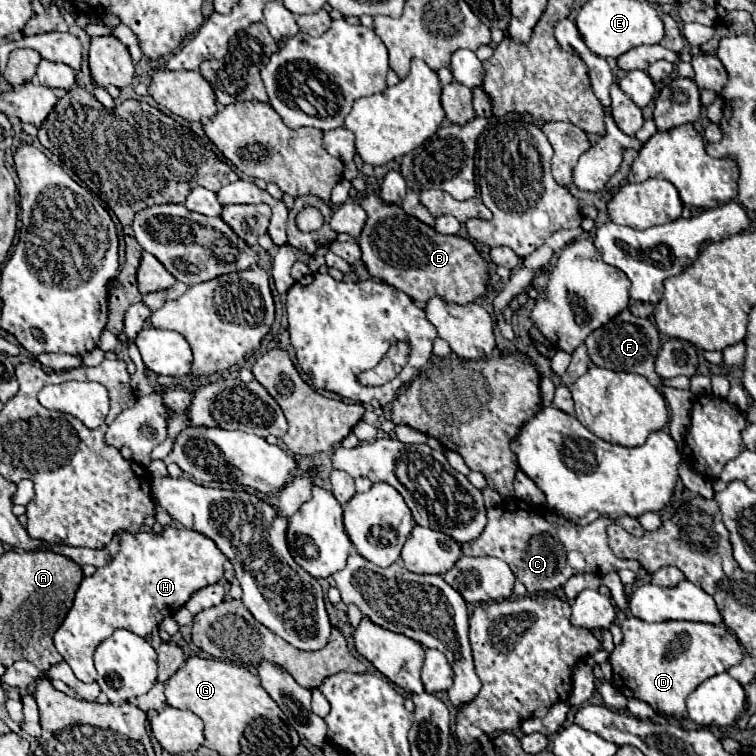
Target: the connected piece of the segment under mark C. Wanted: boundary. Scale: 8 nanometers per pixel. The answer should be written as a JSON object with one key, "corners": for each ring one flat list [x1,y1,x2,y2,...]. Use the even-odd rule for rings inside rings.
{"corners":[[506,500,500,506,488,508,486,516,488,524,484,532,478,538,462,544,462,552,474,558,496,556,504,560,512,568,516,578,528,588,528,592,556,590,578,572,592,572,604,576,622,568,632,568,632,572,640,570,638,562,620,560,614,556,606,534,606,528,612,524,612,520,598,518,588,526,578,526,564,520,552,510,546,510,542,506,530,506,522,500],[572,554,576,554,578,558,574,558]]}

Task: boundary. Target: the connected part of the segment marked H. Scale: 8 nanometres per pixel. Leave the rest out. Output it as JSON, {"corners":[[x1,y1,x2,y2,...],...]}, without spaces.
{"corners":[[164,526,162,534,124,532,120,536,120,550,112,562,82,580,66,620,54,634,56,650,78,680,94,682,94,650,102,640,120,628,148,638,160,622,166,616,174,616,192,594,220,582,226,560,214,540,190,528]]}

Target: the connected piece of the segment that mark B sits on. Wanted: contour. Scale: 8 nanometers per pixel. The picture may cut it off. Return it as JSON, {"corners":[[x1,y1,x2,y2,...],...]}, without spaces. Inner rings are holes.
{"corners":[[378,196,364,198,362,208,366,210,368,220,358,244,362,248,362,260,372,276,382,278,386,284,406,292,420,304,426,304,432,296,440,296,454,304,468,304,486,294,486,262,468,240,438,234,434,228,406,216,400,206,382,204]]}

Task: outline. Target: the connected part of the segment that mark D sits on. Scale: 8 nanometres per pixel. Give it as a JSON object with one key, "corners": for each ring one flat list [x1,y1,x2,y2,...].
{"corners":[[628,616,620,628,624,640,610,654,614,686,626,698,638,698,648,702,652,708,676,718,686,716,684,700,698,684,720,672,726,672,744,658,738,638,726,626,678,620,648,624]]}

